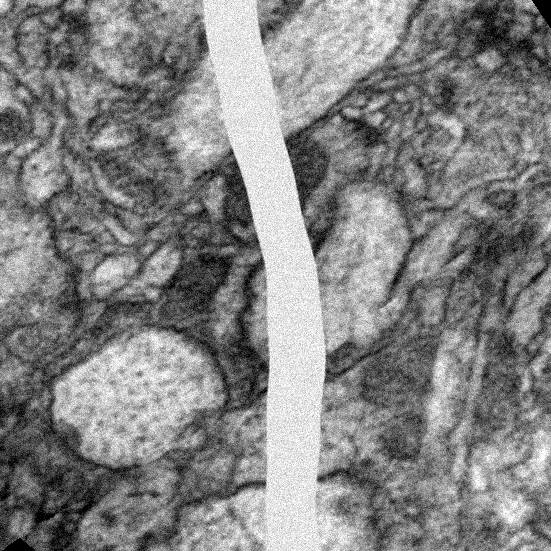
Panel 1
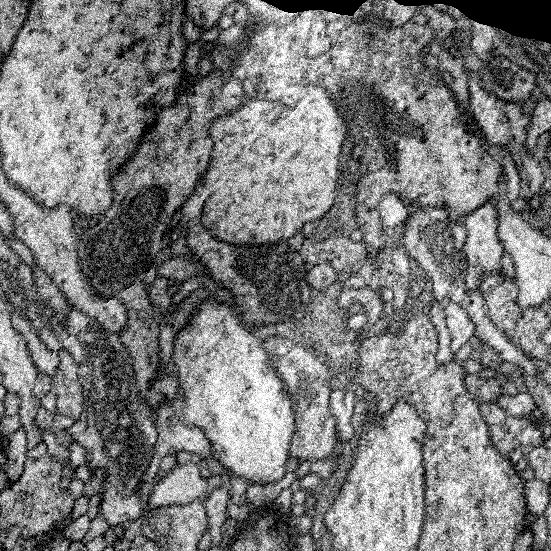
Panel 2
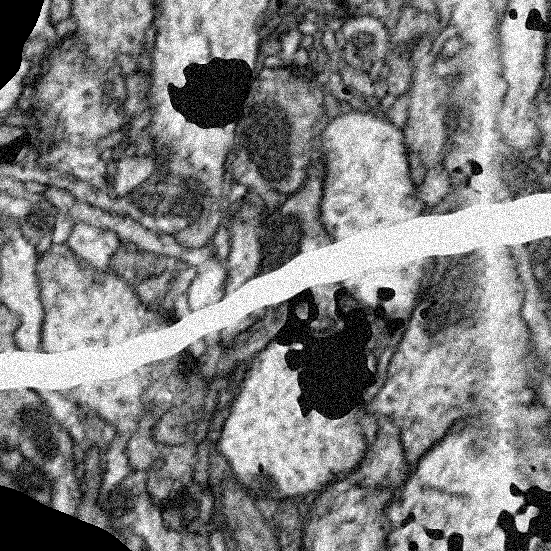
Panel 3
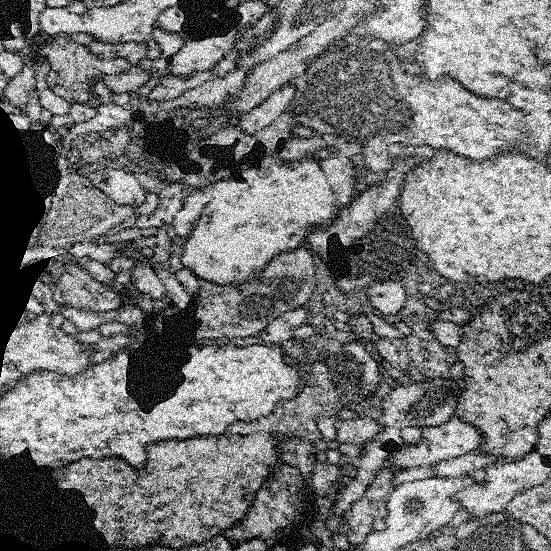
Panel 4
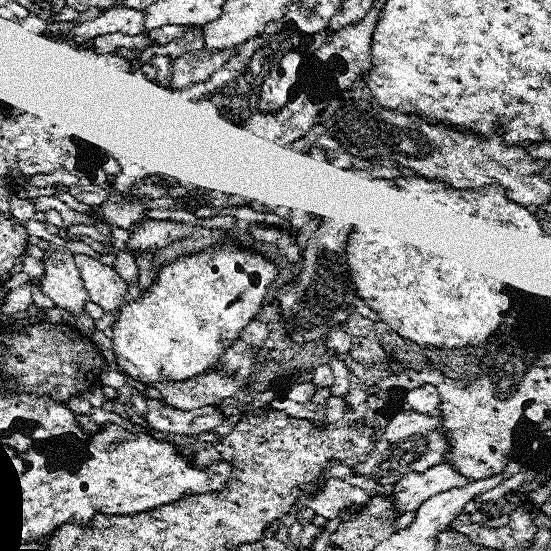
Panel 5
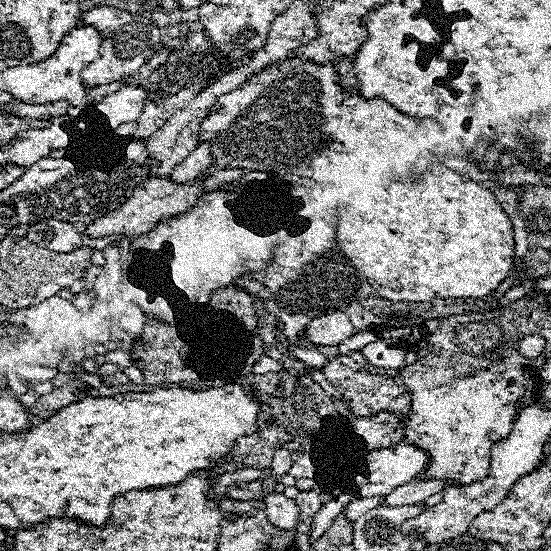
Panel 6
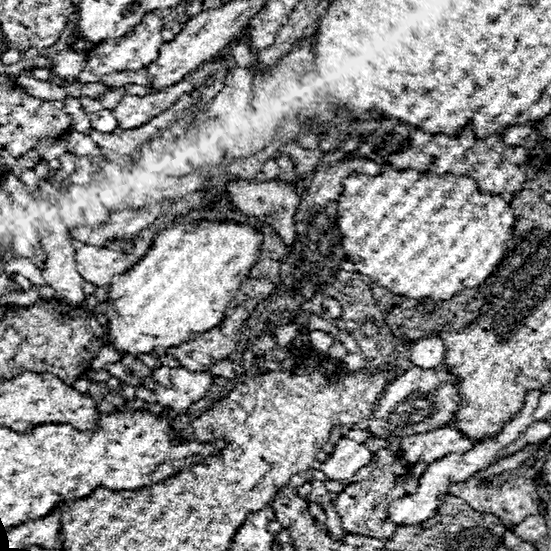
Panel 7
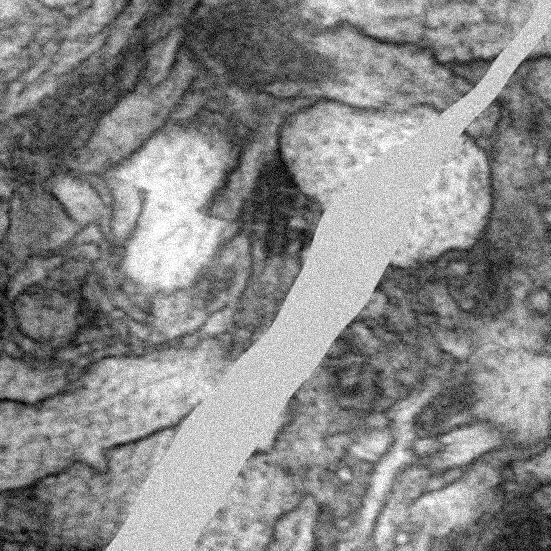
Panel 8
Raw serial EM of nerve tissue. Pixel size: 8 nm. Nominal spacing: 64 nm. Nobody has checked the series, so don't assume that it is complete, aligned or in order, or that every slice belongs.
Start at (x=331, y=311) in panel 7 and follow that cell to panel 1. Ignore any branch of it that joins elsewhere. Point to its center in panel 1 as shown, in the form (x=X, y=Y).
(x=156, y=271)

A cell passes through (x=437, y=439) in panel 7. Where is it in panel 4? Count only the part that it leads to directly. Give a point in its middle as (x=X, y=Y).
(x=447, y=442)

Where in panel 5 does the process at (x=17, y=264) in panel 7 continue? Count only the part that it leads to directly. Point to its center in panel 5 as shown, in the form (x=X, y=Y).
(x=42, y=301)

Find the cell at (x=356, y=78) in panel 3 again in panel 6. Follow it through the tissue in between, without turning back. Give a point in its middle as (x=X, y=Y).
(x=110, y=278)

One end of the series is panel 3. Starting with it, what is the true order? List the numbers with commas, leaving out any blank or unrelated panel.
3, 1, 6, 4, 8, 2, 5, 7

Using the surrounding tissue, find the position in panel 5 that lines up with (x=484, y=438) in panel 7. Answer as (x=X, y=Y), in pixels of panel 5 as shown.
(x=486, y=471)

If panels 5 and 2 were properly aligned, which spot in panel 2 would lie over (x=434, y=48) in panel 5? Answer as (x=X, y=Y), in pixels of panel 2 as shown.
(x=64, y=150)

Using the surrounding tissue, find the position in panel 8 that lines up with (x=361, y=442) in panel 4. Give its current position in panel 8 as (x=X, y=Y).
(x=370, y=458)

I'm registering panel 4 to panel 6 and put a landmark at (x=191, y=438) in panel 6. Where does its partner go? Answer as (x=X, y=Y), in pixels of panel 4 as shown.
(x=236, y=395)

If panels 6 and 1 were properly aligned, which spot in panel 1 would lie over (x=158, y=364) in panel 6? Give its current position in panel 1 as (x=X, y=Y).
(x=336, y=134)

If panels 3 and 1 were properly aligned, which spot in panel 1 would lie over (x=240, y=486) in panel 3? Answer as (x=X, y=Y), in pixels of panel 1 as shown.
(x=47, y=426)

